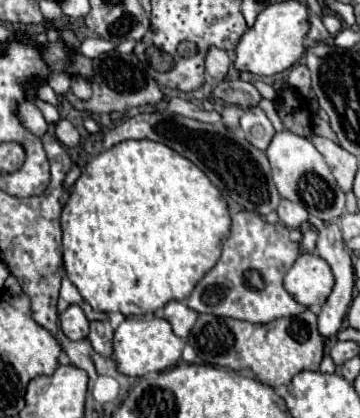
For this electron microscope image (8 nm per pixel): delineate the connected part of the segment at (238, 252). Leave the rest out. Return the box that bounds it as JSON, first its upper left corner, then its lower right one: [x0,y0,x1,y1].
[188,211,306,323]

